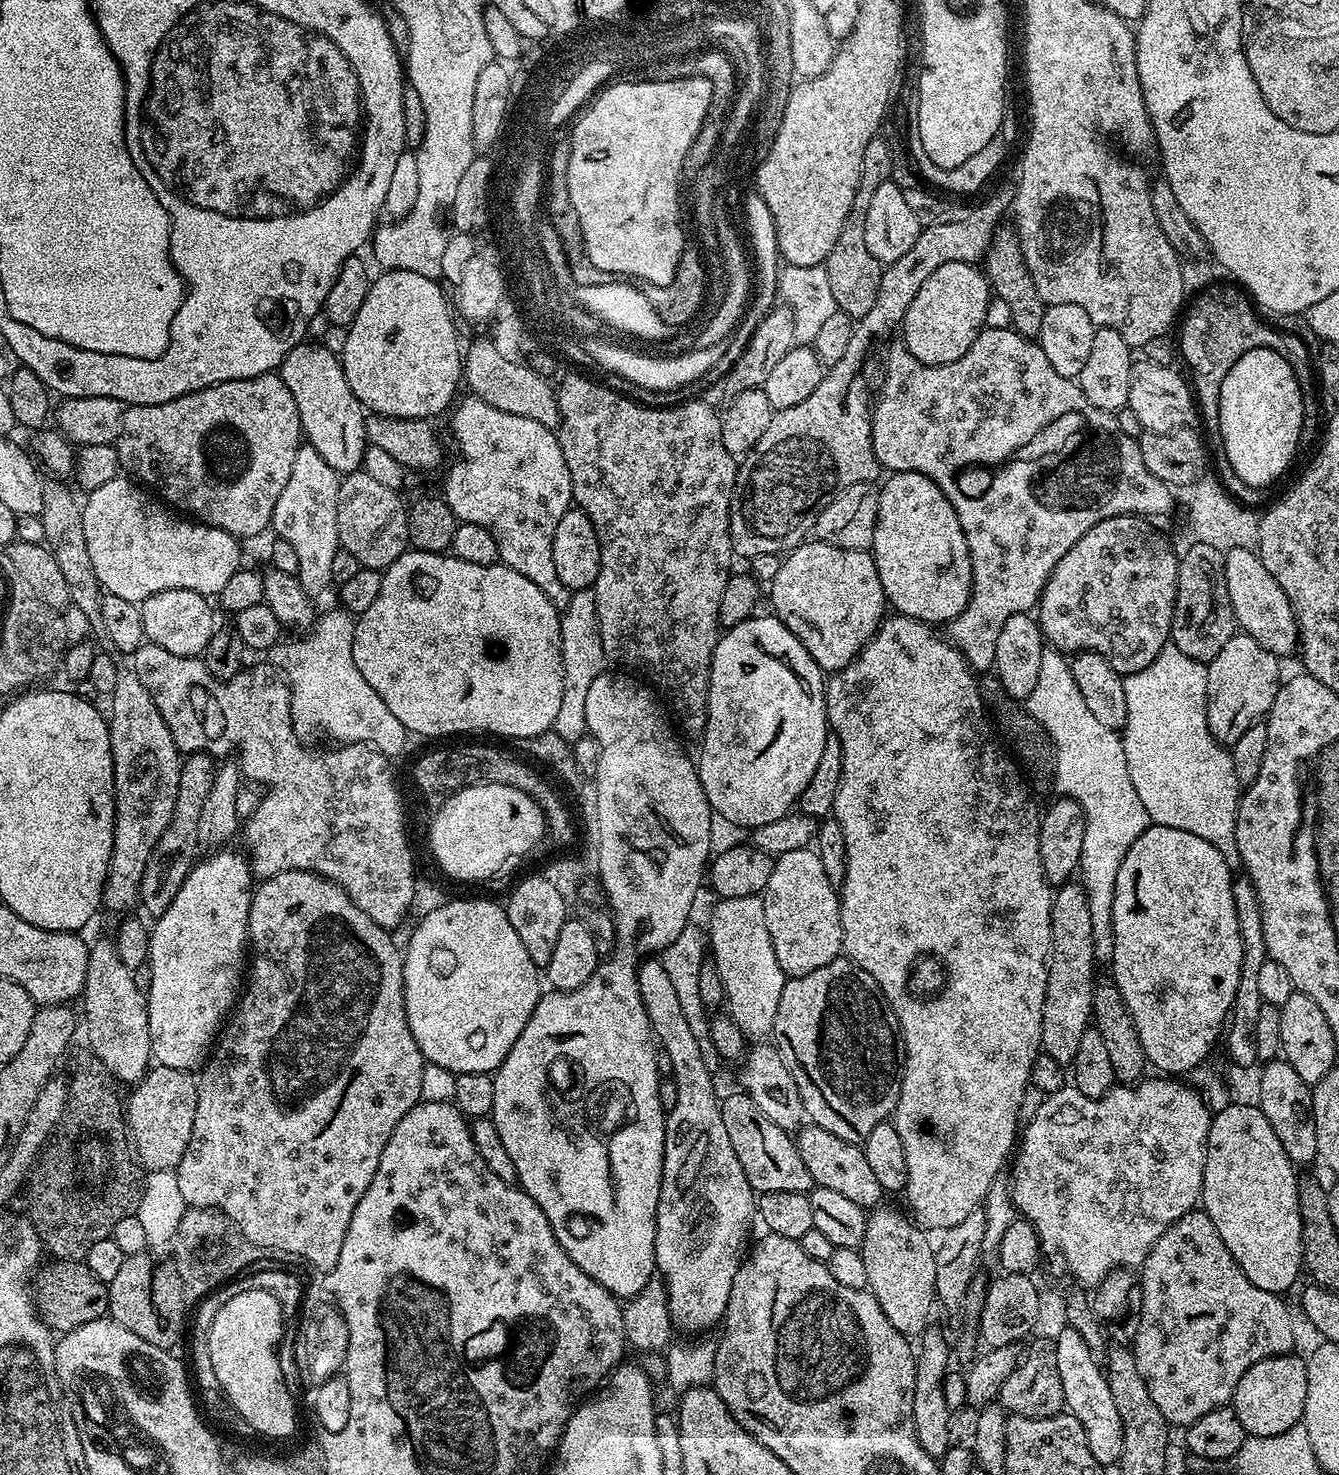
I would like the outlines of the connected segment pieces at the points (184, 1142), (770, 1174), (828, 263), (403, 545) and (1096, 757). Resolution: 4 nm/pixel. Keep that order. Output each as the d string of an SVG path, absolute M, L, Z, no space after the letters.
M156 1064L131 1089L132 1097L126 1100L126 1127L135 1159L145 1173L171 1172L182 1162L194 1130L194 1110L198 1106L196 1082L193 1073Z
M735 1090L728 1097L720 1100L722 1122L726 1126L726 1134L730 1138L730 1146L734 1146L734 1154L738 1154L738 1162L742 1162L742 1170L750 1182L753 1193L777 1192L778 1190L794 1190L795 1192L811 1192L814 1185L810 1178L810 1170L796 1149L796 1141L782 1126L774 1126L762 1110L748 1097L743 1090Z
M883 135L870 138L866 151L862 153L862 170L858 178L858 190L854 194L854 206L850 206L850 214L846 218L846 226L842 226L842 234L838 234L838 242L834 242L834 250L825 258L823 265L826 278L830 281L830 291L836 299L837 309L850 310L853 317L859 318L874 306L874 298L878 298L878 282L882 265L866 246L866 210L870 210L870 198L874 198L874 190L878 186L889 183L892 172L892 148L883 140Z
M366 471L350 472L341 479L338 490L340 546L358 558L361 568L383 570L394 563L403 552L409 551L408 508L400 501L401 493L382 486Z
M1045 646L1042 650L1038 683L1028 695L1026 707L1052 740L1056 754L1055 791L1076 800L1086 818L1078 876L1089 903L1095 960L1097 965L1108 966L1114 956L1114 885L1126 850L1138 842L1138 834L1148 829L1146 806L1142 806L1142 798L1138 798L1138 790L1134 790L1134 782L1130 782L1121 733L1094 718L1082 699L1078 682L1074 682L1069 657L1057 648Z

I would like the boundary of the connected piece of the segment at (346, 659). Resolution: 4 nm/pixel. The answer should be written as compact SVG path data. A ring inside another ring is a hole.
M335 606L329 612L321 611L316 617L314 627L301 640L292 640L289 644L279 642L266 652L267 659L273 668L280 669L285 680L288 681L290 698L290 710L292 711L292 725L301 741L313 742L319 736L325 736L337 745L341 744L369 744L371 748L377 748L383 756L395 758L404 748L404 743L410 740L410 734L386 710L386 702L374 691L374 686L362 678L354 663L354 634L356 633L356 620L351 612L347 612L340 606Z

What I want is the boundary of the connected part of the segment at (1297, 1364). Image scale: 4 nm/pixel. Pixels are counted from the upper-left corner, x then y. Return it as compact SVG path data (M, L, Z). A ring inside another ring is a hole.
M1289 1354L1287 1356L1271 1356L1262 1362L1254 1362L1246 1374L1242 1374L1242 1382L1232 1395L1230 1407L1238 1414L1238 1422L1248 1431L1249 1436L1273 1436L1274 1434L1286 1434L1290 1426L1301 1423L1304 1418L1306 1406L1306 1360L1303 1355Z

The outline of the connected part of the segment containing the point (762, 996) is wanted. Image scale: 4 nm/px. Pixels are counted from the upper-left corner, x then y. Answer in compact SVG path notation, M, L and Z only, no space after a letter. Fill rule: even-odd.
M759 895L719 899L706 929L706 939L710 945L711 959L715 961L718 974L721 976L726 1008L732 1021L742 1029L745 1037L767 1037L772 1030L774 1014L778 1014L778 1001L782 999L786 977L782 966L778 966L778 958L774 958L770 930L766 930L766 910L763 899Z

